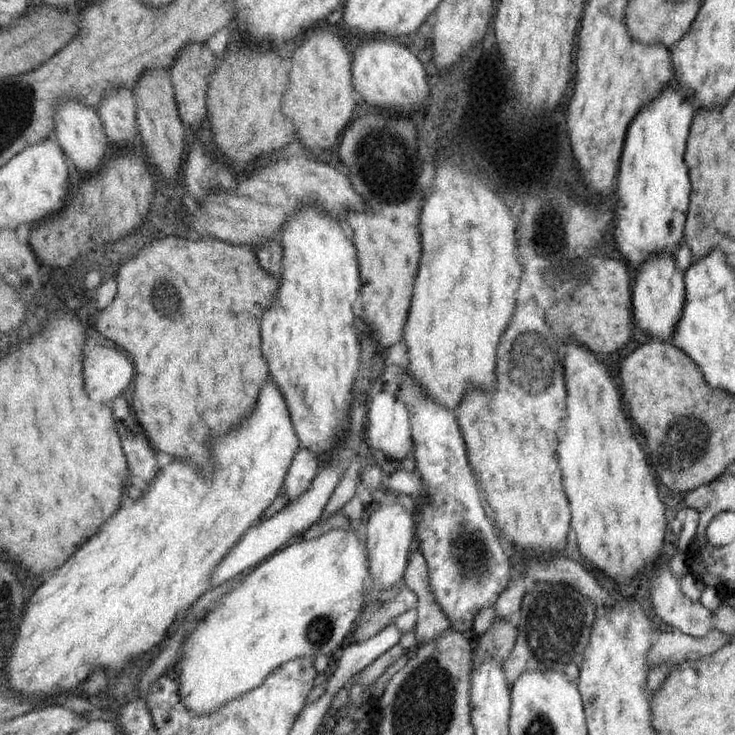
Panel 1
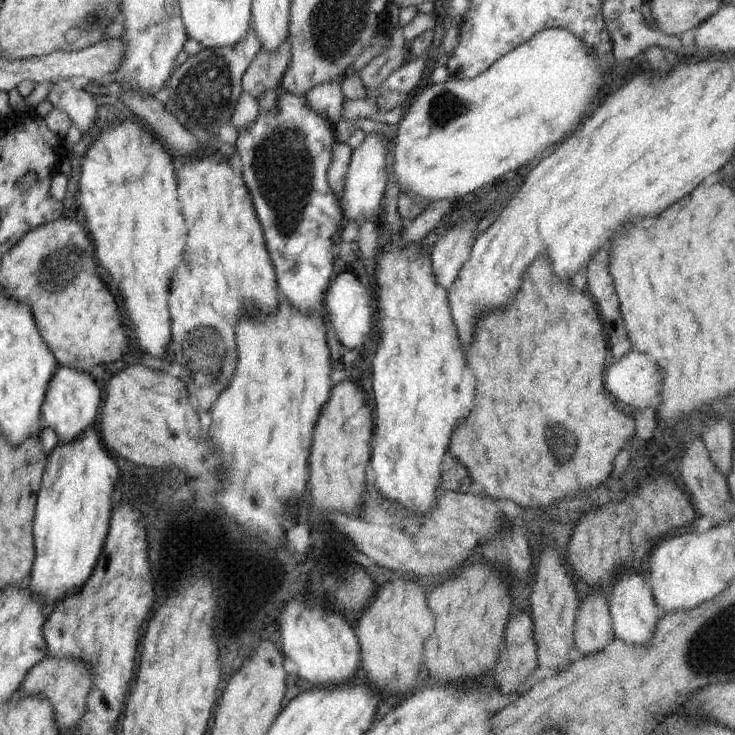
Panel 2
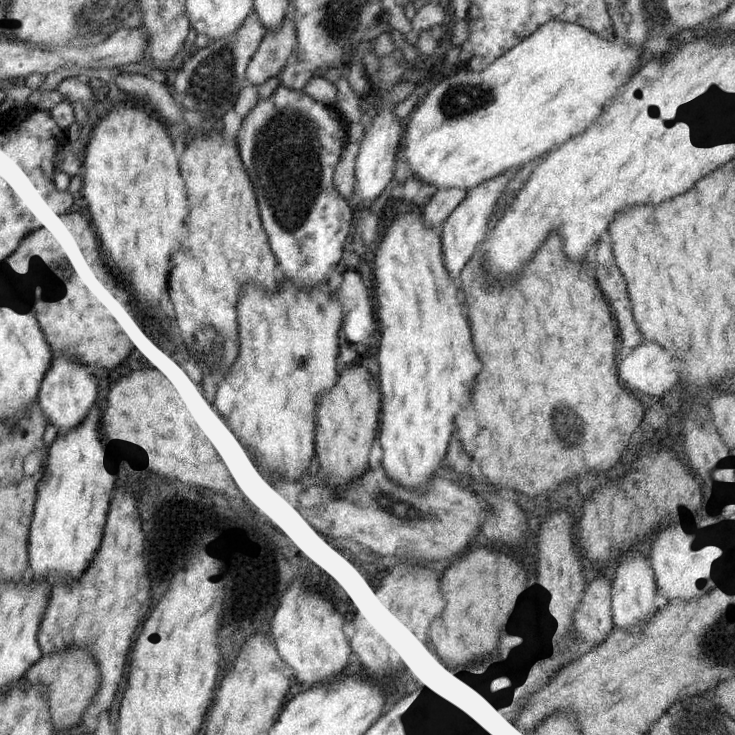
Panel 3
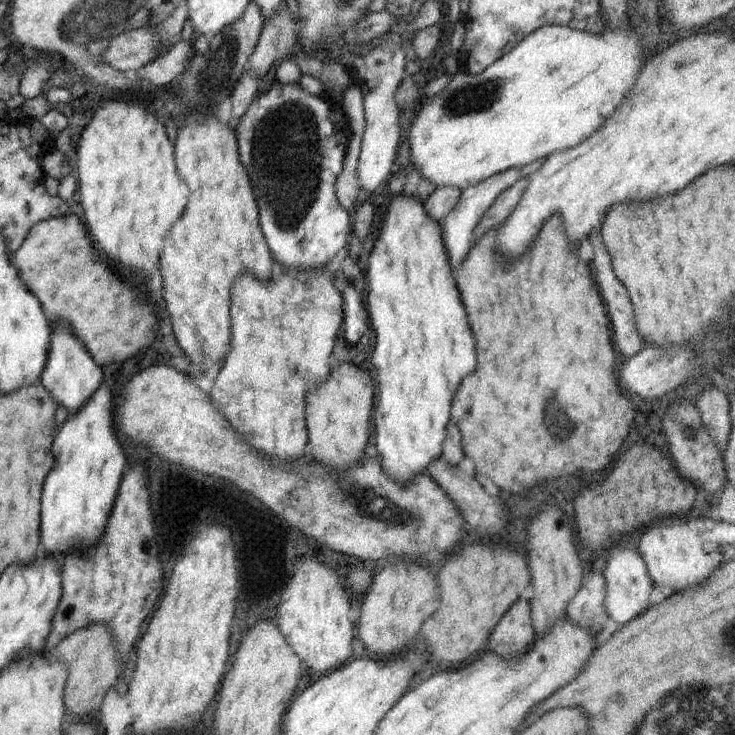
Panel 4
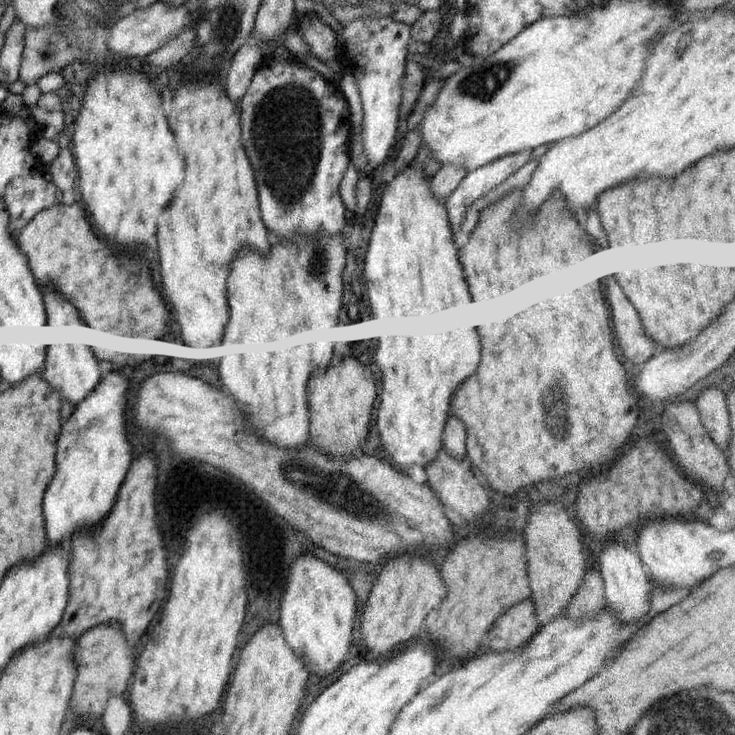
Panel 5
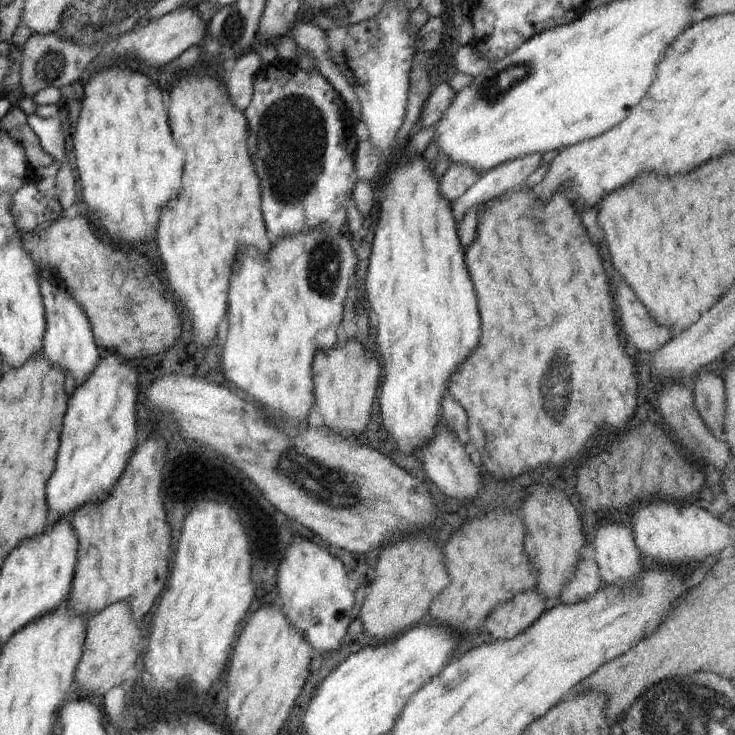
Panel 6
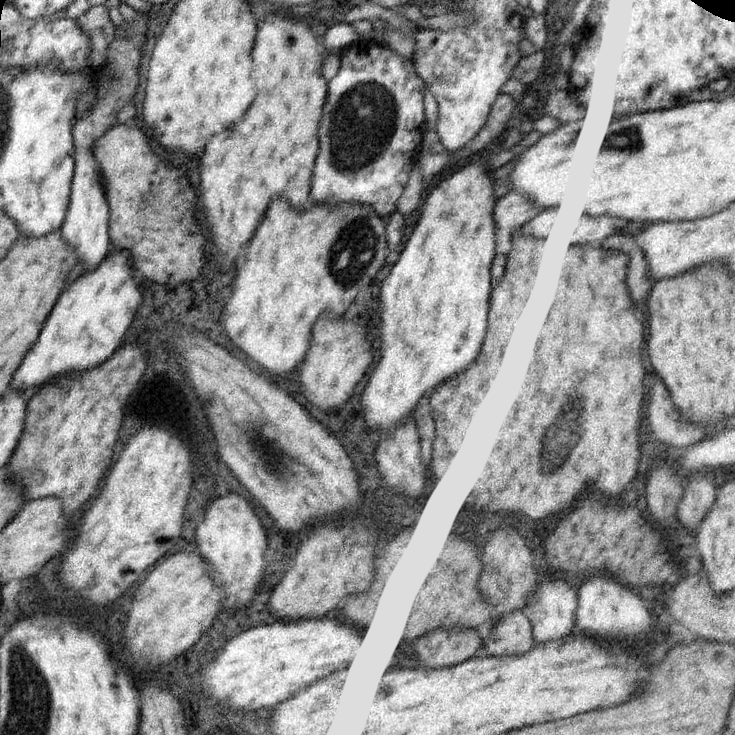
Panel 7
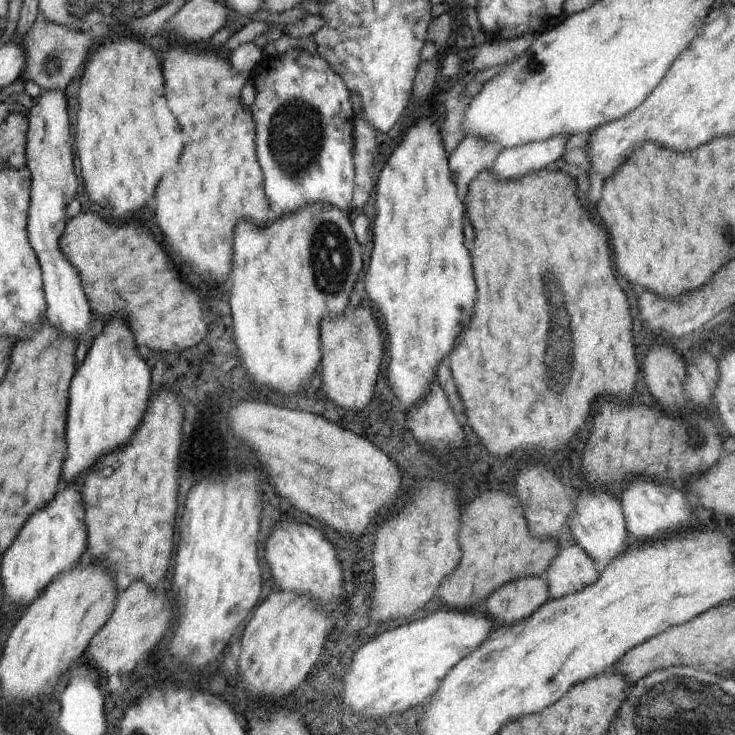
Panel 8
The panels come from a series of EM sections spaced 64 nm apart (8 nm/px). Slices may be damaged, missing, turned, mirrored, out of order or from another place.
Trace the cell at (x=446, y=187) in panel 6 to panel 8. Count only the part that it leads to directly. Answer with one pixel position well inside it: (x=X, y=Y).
(x=472, y=157)

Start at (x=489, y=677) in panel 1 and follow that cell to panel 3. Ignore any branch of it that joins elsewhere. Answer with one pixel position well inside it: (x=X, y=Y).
(x=271, y=3)

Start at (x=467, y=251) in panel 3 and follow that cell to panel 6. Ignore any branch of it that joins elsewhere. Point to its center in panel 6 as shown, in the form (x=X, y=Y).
(x=509, y=176)

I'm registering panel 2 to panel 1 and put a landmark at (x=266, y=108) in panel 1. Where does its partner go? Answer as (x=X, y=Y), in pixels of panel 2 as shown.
(x=449, y=634)

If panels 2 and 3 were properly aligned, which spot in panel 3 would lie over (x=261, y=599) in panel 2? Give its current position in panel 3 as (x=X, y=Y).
(x=255, y=605)

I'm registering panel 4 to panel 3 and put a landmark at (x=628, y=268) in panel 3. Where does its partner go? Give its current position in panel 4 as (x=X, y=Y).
(x=622, y=273)

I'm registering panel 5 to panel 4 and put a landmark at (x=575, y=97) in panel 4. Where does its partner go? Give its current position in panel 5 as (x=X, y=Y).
(x=574, y=88)

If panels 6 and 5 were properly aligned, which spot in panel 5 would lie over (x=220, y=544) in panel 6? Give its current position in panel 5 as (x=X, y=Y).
(x=221, y=551)

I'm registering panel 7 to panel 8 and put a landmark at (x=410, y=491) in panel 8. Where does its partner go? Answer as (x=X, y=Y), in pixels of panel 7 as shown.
(x=355, y=493)

